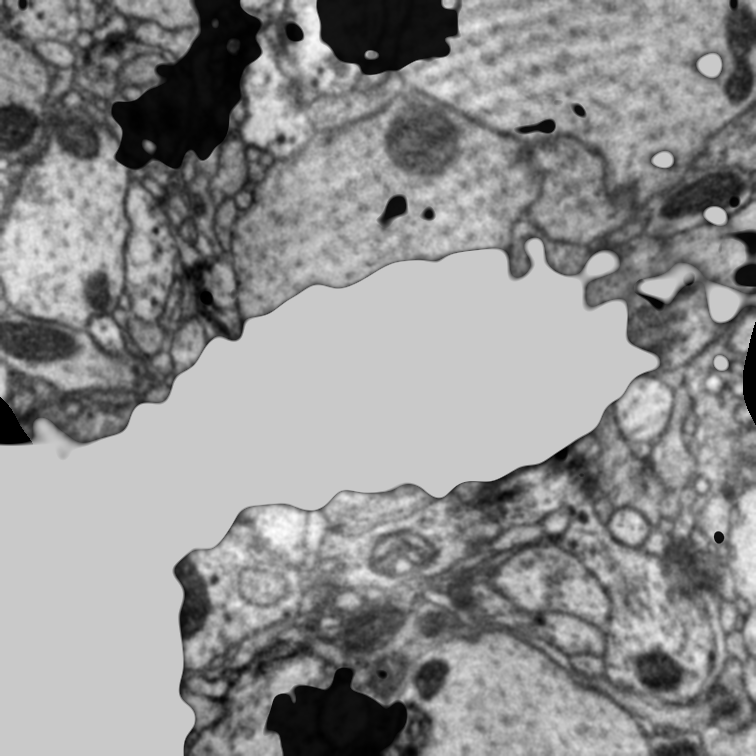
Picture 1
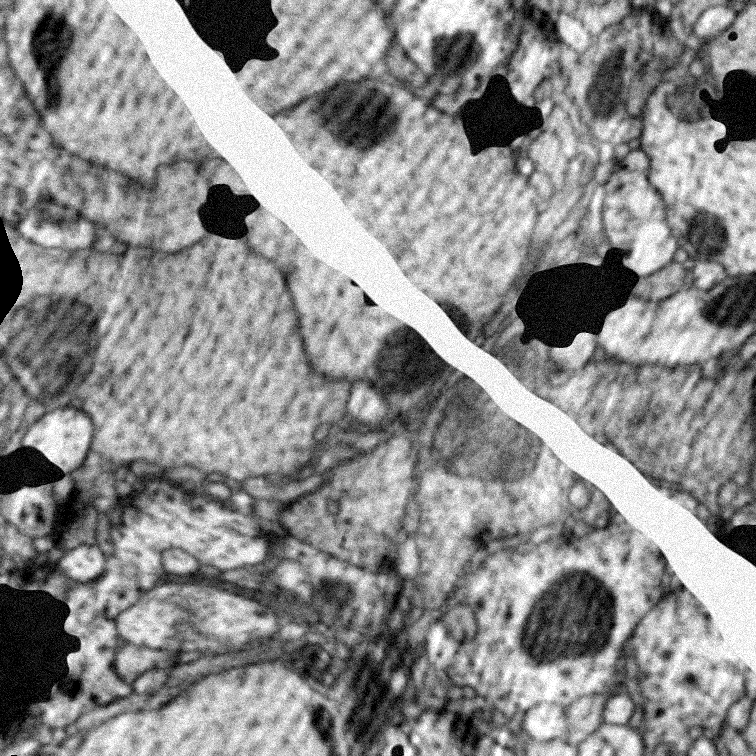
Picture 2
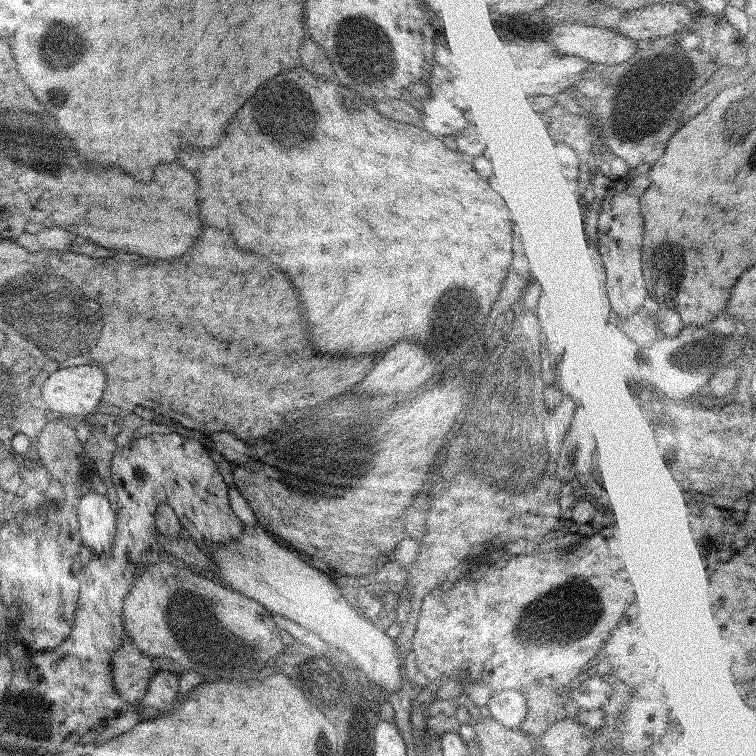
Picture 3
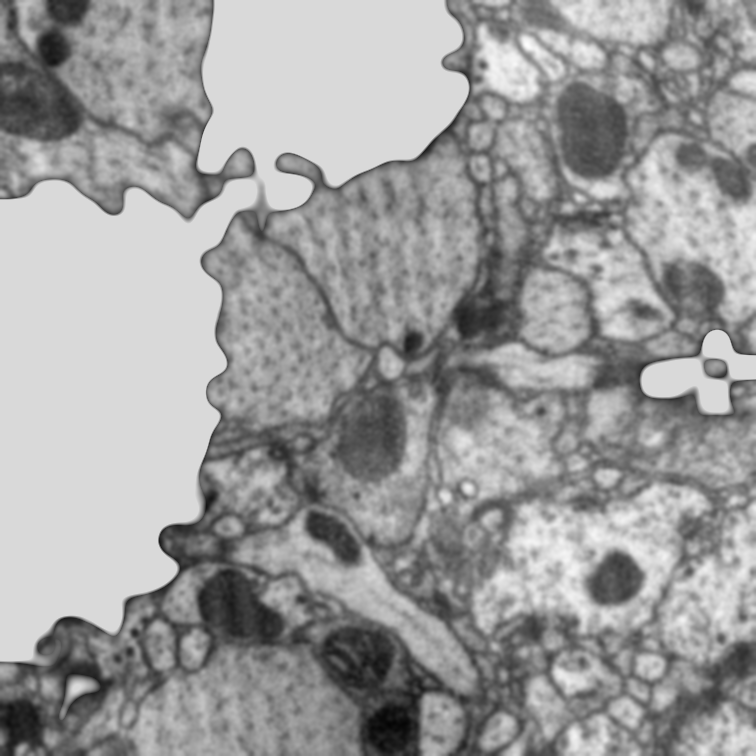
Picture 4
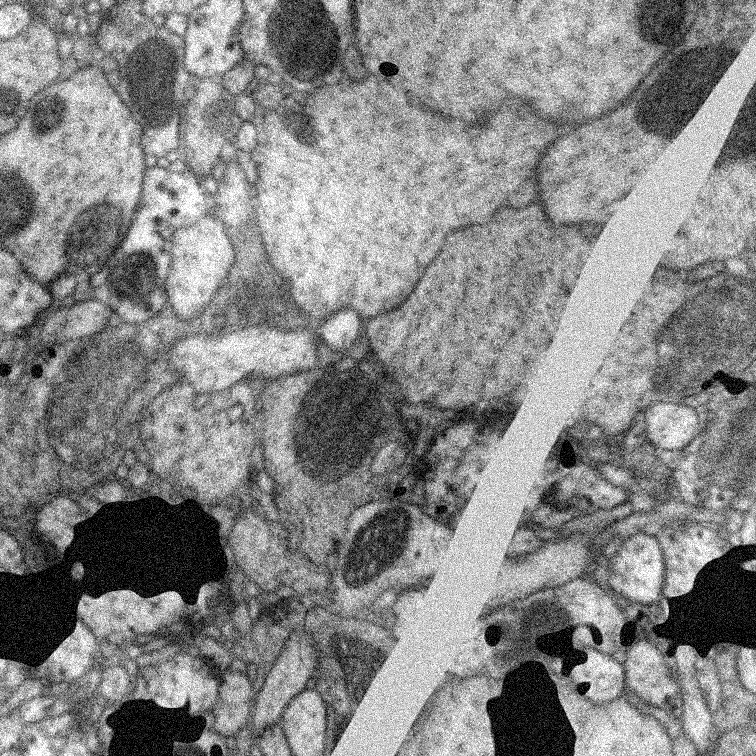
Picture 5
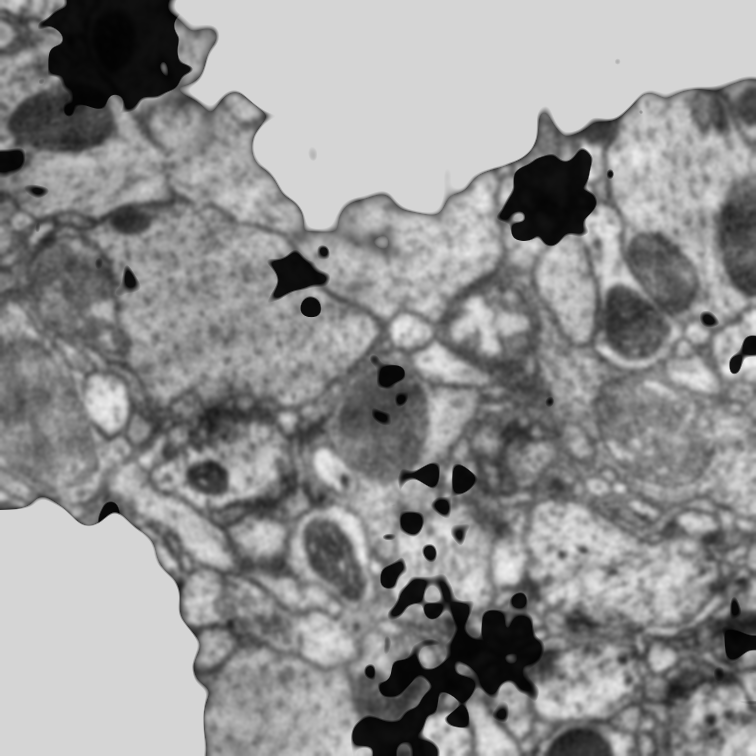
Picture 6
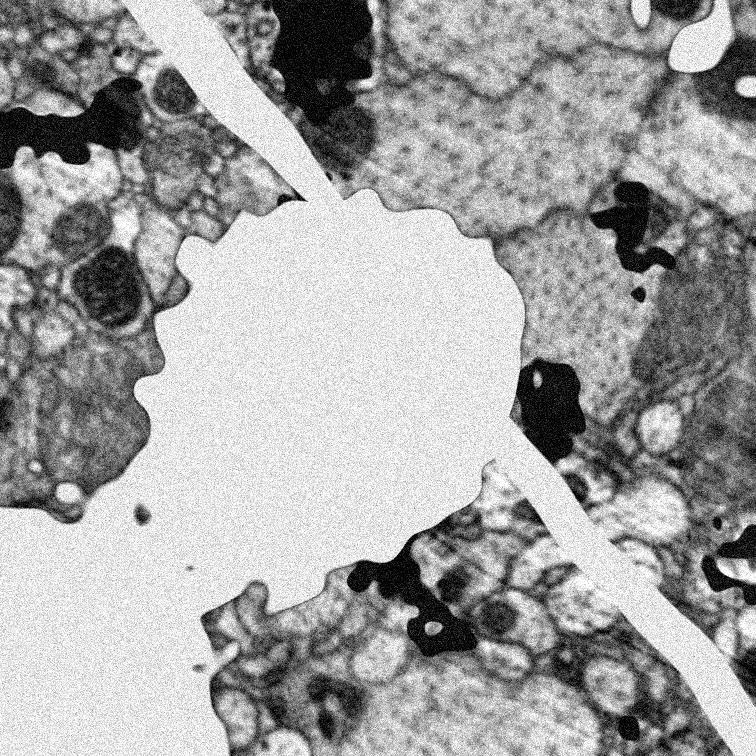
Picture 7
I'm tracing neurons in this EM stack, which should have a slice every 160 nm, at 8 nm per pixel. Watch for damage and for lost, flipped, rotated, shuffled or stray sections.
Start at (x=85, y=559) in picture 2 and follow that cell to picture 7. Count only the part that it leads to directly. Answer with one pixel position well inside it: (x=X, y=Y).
(x=584, y=604)

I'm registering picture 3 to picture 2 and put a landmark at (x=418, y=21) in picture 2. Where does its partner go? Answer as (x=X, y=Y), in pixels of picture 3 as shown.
(x=323, y=6)

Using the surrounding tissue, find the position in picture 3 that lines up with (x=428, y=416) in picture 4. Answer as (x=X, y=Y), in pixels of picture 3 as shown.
(x=457, y=429)

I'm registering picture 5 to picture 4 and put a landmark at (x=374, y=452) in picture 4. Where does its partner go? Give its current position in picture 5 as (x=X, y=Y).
(x=332, y=448)

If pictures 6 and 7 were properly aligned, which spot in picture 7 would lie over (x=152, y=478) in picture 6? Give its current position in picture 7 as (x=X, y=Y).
(x=622, y=493)

